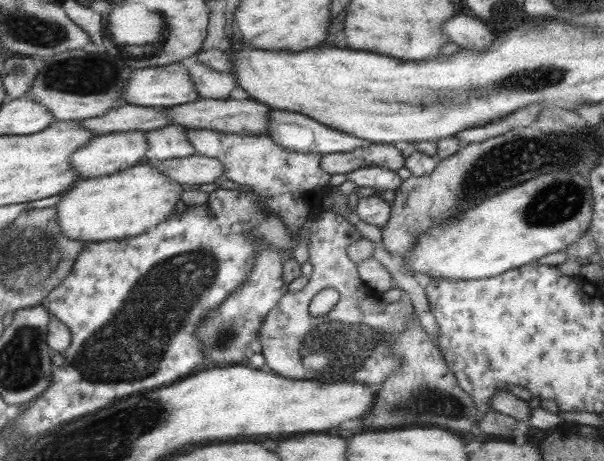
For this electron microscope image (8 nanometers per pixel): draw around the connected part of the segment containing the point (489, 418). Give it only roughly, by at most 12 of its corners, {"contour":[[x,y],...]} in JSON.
{"contour":[[491,407],[476,427],[524,445],[527,423]]}

